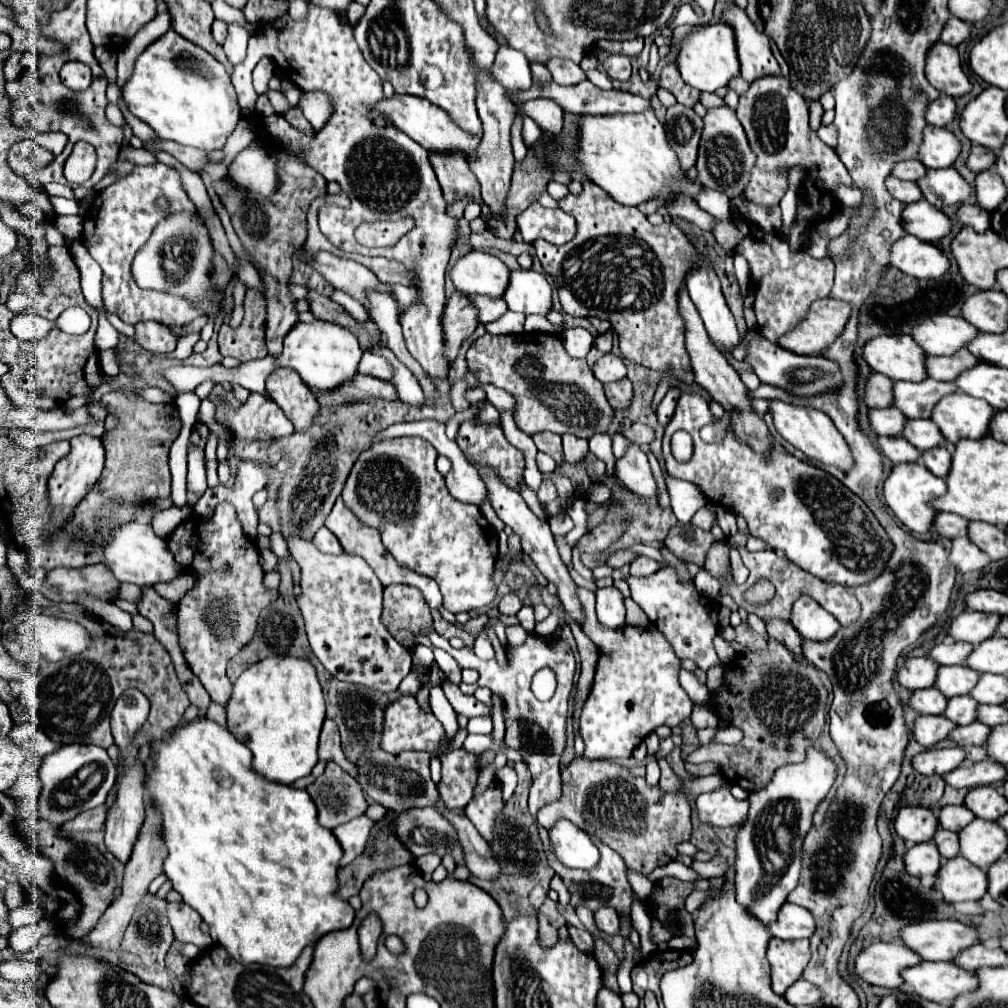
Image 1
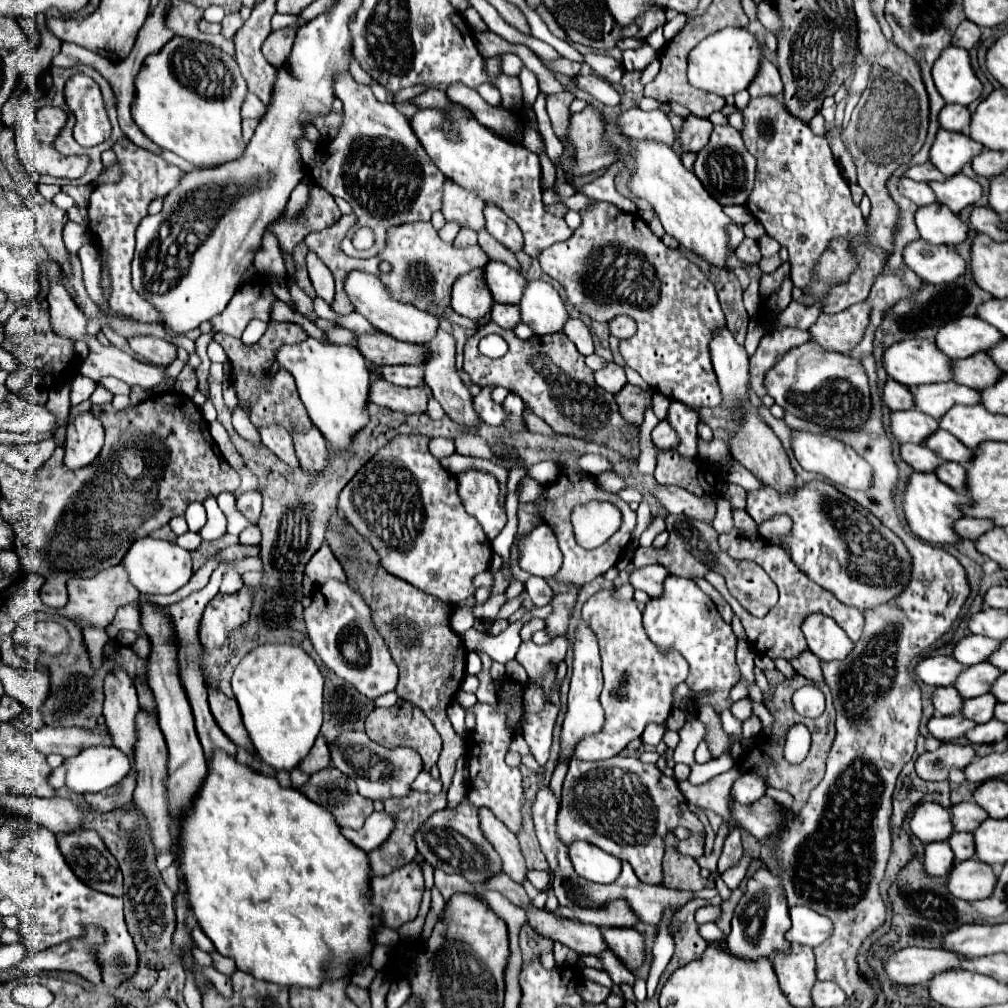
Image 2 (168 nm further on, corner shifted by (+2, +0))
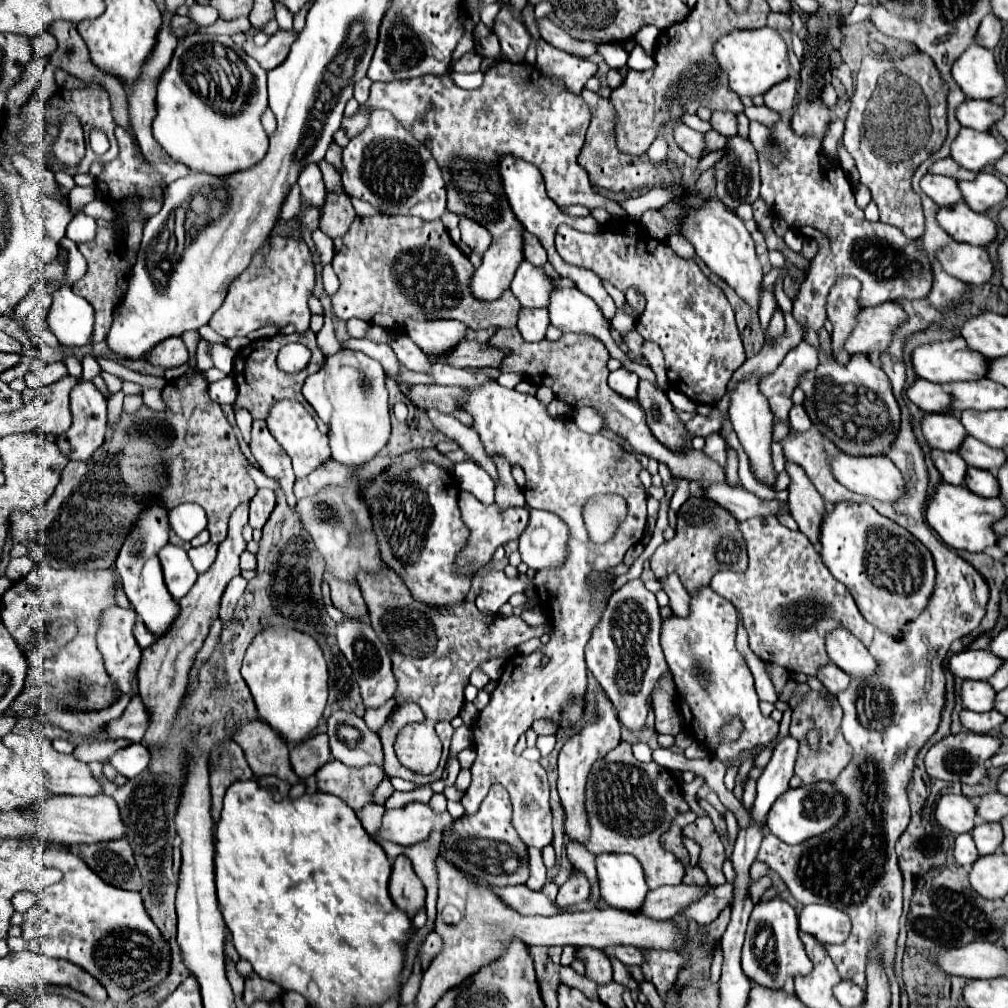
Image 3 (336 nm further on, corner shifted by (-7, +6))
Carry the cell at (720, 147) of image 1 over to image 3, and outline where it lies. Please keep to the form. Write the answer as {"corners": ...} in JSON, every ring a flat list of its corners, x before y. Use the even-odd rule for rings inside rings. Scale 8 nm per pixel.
{"corners":[[732,136,728,146,730,152,716,168,716,198,734,210,740,204,752,204,758,198,760,176,758,176,758,154,750,140]]}

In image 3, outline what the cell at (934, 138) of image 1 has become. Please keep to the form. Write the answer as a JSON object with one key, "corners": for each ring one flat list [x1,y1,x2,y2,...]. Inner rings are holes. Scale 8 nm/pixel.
{"corners":[[962,128,958,138,952,142,952,158,974,172,984,166,992,166,1006,154,1006,144,998,142,992,132,976,132,972,128]]}

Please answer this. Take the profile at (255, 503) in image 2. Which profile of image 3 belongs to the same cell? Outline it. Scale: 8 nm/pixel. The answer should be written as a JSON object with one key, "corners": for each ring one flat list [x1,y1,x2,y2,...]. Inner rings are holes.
{"corners":[[260,488,254,500,250,500,250,526,252,528,262,528,266,520,270,518,270,512,274,510,276,504,276,494,272,490]]}

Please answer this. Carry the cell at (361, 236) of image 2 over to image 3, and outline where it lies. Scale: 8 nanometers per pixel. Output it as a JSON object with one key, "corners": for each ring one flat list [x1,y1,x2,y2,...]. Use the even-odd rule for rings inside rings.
{"corners":[[376,214,370,218,356,216,350,230,334,240,334,272,340,278,340,290,332,296,332,312,338,318,350,320,360,318,368,324,382,326,392,332,400,332,406,326,408,318,414,320,460,320,472,330,482,328,510,328,516,326,520,304,510,290,502,292,502,296,494,302,484,302,472,296,470,292,470,276,474,276,472,262,458,250,458,246,448,236,444,224,440,220,426,222,414,216,386,216]]}

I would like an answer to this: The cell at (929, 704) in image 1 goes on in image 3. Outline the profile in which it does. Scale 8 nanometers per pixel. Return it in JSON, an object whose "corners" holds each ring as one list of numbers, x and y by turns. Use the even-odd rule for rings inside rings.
{"corners":[[966,680,960,690,964,708,972,712,990,712,994,708,994,696,994,688,990,688,990,684,982,680]]}

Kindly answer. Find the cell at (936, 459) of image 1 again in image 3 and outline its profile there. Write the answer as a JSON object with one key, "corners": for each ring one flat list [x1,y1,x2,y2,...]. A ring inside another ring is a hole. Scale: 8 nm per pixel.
{"corners":[[968,468,966,488,970,488,974,494,984,496,984,498,998,498,1000,496,1000,492,998,492,998,480,988,470]]}

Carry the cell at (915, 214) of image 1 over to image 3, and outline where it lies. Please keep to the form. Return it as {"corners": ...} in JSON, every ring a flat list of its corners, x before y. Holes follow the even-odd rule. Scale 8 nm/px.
{"corners":[[966,202,946,206,938,212,940,226,956,240,972,246,988,246,996,238,996,222,974,212]]}

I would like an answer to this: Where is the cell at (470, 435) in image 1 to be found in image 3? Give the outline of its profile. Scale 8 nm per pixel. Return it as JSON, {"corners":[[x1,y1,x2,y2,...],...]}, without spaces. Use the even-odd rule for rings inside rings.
{"corners":[[462,492,460,494,460,510,462,510,462,520,464,524,470,528,470,538,468,538,468,546,456,556,456,568,458,570,466,570,470,578,474,578,478,574,480,568,484,568,492,556,494,550,510,540,518,540,518,536,526,530,528,524,528,510,526,508,508,508,504,512,500,512,494,504,492,506,484,506,482,502,478,502,470,492]]}

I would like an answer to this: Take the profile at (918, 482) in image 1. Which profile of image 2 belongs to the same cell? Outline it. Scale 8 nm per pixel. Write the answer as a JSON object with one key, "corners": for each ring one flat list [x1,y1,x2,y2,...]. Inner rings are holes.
{"corners":[[917,470,911,472,901,498,905,520,911,532,931,544,955,544,959,540,957,534,953,532,953,522,961,518,959,504,965,504,965,502,969,502,965,494,955,492,953,488,943,484,933,472,917,472]]}

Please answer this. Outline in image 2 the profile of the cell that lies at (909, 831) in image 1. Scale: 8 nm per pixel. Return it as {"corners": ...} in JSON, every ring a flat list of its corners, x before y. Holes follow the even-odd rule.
{"corners":[[935,802,919,804,913,810,913,814,909,818,909,828,923,844,941,842,953,834,951,814,947,812,947,808,935,804]]}

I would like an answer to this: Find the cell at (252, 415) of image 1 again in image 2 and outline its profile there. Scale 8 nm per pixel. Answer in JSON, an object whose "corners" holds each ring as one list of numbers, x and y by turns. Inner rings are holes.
{"corners":[[281,424,263,426,263,428,259,428,259,436,261,436,261,442,273,454,277,454,285,464,289,464,291,468,297,466,297,456,295,456,295,450,293,450,293,440,291,440,291,434,285,430,285,426,281,426]]}

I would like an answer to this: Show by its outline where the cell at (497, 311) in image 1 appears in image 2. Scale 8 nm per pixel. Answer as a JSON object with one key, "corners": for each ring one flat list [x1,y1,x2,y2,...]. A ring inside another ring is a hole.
{"corners":[[493,304,491,306,491,322,499,324,501,328,511,330,521,318,519,318,519,308,515,304]]}

